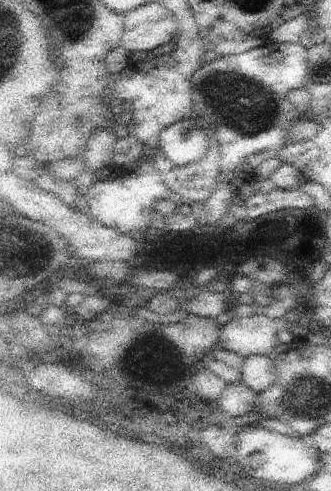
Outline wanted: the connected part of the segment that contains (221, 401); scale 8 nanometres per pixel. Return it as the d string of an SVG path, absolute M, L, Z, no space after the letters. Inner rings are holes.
M227 384L223 395L218 399L219 409L226 415L237 417L255 411L258 393L245 384Z

